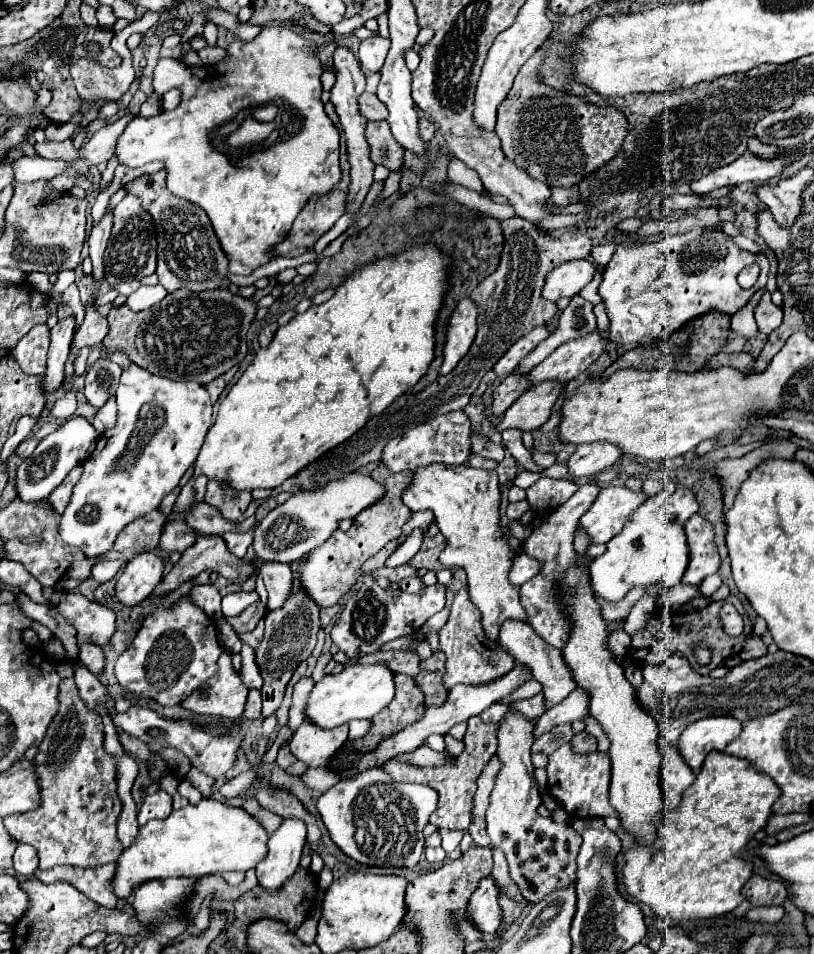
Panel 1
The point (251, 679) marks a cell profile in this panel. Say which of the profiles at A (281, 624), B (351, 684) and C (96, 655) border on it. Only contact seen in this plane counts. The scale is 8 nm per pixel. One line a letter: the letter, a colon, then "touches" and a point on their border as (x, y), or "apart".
A: touches (258, 668)
B: apart
C: apart

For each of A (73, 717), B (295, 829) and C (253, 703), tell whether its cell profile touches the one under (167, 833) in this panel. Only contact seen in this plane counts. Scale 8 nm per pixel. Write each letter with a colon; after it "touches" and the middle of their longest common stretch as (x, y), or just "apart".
A: touches (119, 855)
B: touches (266, 851)
C: apart

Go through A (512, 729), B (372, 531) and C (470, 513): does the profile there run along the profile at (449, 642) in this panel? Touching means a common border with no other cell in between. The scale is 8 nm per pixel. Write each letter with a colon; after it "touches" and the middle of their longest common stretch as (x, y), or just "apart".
A: apart
B: apart
C: touches (480, 617)

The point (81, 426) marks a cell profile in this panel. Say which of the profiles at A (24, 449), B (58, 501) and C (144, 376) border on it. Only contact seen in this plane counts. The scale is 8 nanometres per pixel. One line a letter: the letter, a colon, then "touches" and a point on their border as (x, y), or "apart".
A: touches (33, 450)
B: touches (63, 480)
C: touches (93, 450)

